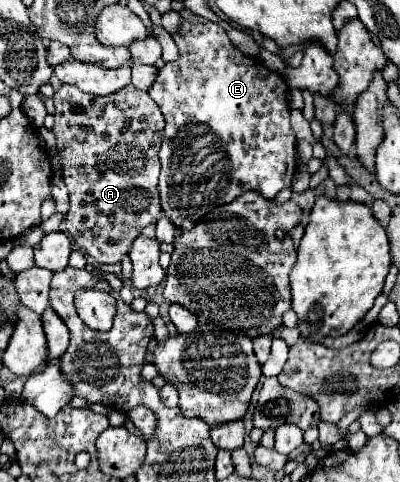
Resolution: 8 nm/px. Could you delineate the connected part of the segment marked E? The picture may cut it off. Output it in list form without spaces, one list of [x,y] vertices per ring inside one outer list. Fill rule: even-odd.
[[[194,16],[192,20],[182,20],[180,22],[180,28],[176,34],[172,34],[176,46],[178,46],[178,52],[180,56],[174,60],[174,62],[166,62],[164,68],[158,72],[156,76],[156,82],[152,84],[152,88],[148,90],[150,98],[160,106],[162,114],[164,114],[164,120],[166,120],[166,128],[164,128],[164,140],[162,140],[162,146],[160,146],[160,162],[162,162],[162,172],[160,172],[160,180],[158,180],[158,192],[160,192],[160,206],[166,214],[166,218],[180,230],[192,230],[208,212],[210,208],[214,206],[222,206],[222,204],[228,204],[232,202],[234,198],[242,196],[244,192],[248,190],[254,190],[258,194],[262,194],[264,198],[274,198],[280,190],[288,188],[292,184],[292,178],[294,178],[294,172],[296,172],[296,136],[294,136],[294,130],[290,126],[290,108],[288,108],[288,102],[286,102],[286,92],[288,92],[288,84],[286,80],[276,74],[276,72],[270,72],[268,68],[264,68],[262,64],[258,64],[256,60],[244,56],[228,38],[226,30],[216,24],[216,22],[210,22],[202,16]]]

